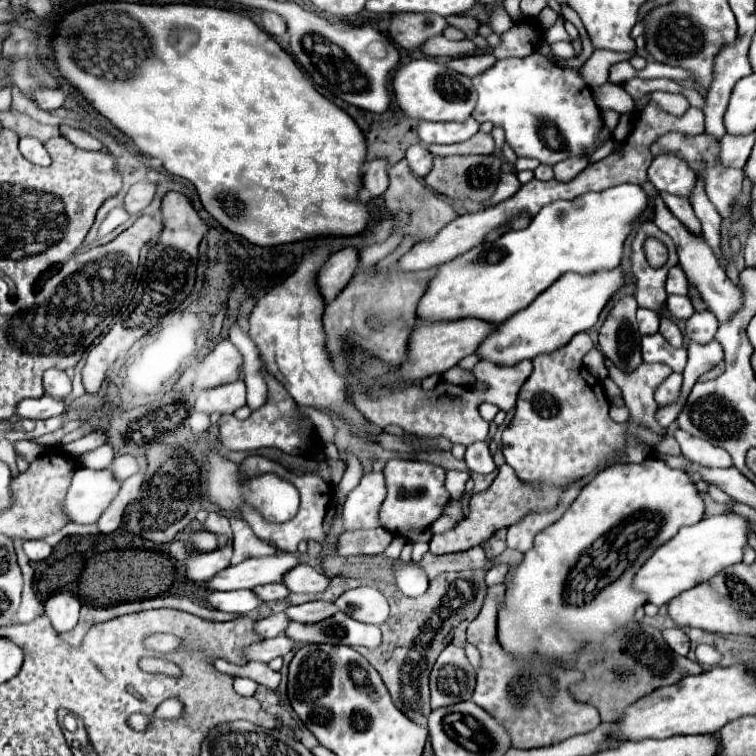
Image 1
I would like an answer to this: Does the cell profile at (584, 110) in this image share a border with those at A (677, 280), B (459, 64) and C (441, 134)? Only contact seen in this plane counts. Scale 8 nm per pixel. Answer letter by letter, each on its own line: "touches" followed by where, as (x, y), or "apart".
A: apart
B: touches (484, 71)
C: touches (476, 119)

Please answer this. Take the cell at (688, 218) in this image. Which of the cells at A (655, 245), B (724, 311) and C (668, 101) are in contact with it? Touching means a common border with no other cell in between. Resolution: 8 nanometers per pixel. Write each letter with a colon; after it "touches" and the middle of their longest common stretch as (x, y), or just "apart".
A: apart
B: touches (677, 217)
C: apart

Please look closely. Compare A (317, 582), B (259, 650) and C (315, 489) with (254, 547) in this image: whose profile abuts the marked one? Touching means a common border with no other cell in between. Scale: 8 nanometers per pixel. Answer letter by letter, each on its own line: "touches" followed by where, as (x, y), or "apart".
A: apart
B: apart
C: touches (258, 535)

